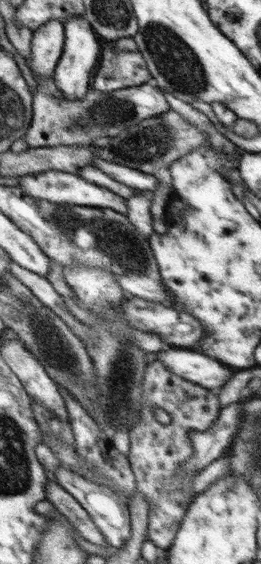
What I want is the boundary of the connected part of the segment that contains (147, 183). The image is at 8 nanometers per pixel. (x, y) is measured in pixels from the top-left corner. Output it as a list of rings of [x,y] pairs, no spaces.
[[[95,160],[95,164],[90,164],[95,168],[99,168],[108,174],[113,180],[131,186],[137,190],[148,190],[154,192],[158,187],[158,178],[156,176],[135,170],[134,168],[127,168],[113,162],[106,160]]]

